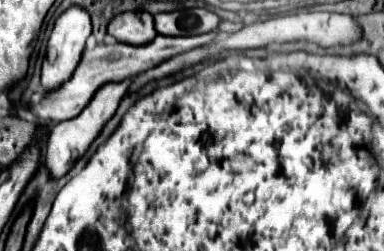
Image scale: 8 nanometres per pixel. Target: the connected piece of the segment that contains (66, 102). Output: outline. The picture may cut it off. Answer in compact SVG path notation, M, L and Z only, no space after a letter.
M209 32L209 34L199 34L199 36L179 36L179 38L159 34L153 42L145 44L145 46L129 46L129 44L117 42L113 46L103 44L103 46L95 46L93 50L85 50L73 78L67 80L59 90L43 94L41 102L37 106L33 106L31 112L35 114L35 118L39 122L51 122L51 124L75 118L89 104L95 90L99 90L99 86L105 86L107 82L121 82L123 78L135 78L137 74L155 68L157 64L161 64L167 58L173 58L177 54L183 54L187 50L213 42L217 36L219 36L219 32Z

